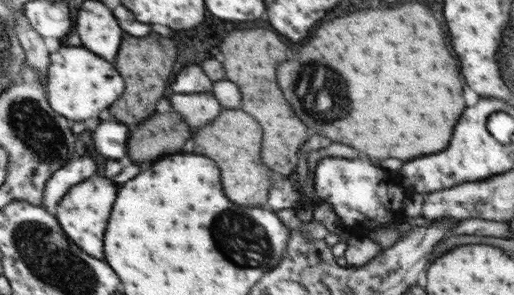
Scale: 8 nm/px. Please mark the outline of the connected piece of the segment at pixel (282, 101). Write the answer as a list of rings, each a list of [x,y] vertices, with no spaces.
[[[258,28],[258,30],[236,30],[232,32],[224,44],[224,66],[228,78],[236,84],[240,82],[240,90],[244,94],[242,109],[263,126],[263,162],[268,169],[283,175],[290,175],[299,169],[299,152],[310,138],[310,128],[296,116],[288,100],[284,98],[278,84],[278,64],[288,60],[288,46],[280,34]]]

